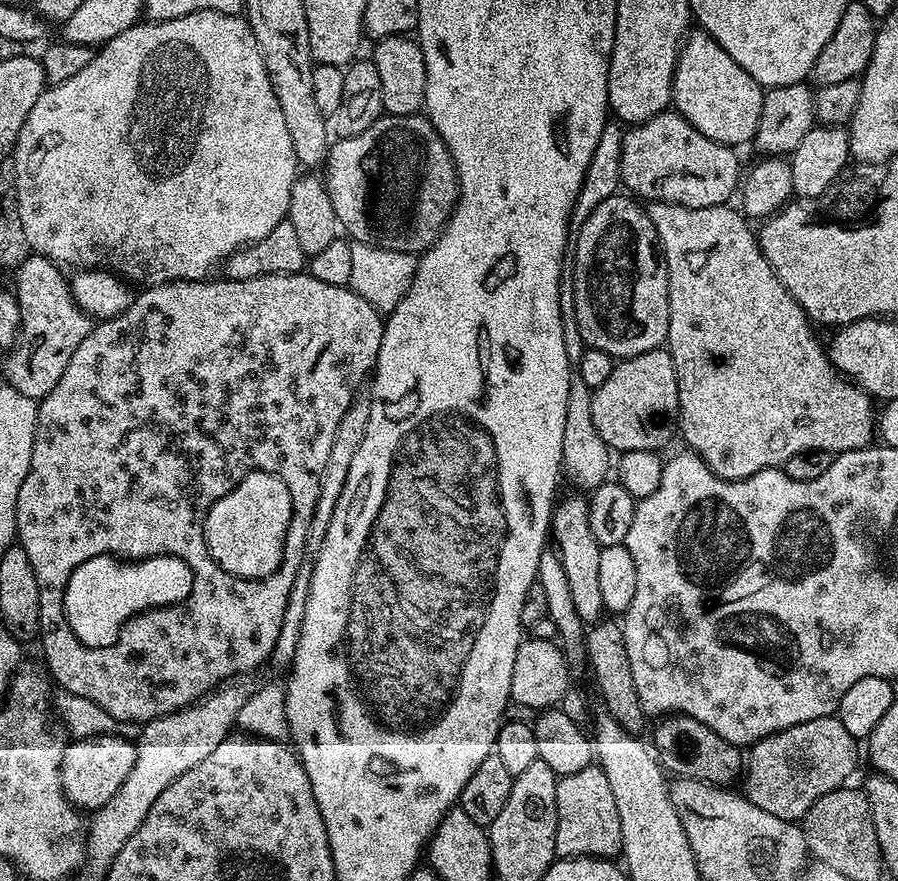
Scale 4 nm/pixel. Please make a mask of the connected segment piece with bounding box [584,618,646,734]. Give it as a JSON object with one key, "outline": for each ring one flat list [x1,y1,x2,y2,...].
{"outline":[[604,618,587,629,584,648,587,659,592,659,592,676,596,679,596,688,604,699,603,711,609,712,627,732,643,733,646,717,642,702,638,702,638,689,634,686,634,673,630,671,630,658,626,658,624,629,612,618]]}

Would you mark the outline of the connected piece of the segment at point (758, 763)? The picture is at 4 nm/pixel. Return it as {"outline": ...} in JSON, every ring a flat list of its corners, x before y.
{"outline":[[835,715,790,726,751,745,742,776,743,795,766,814,774,814,774,818,803,821,822,794,830,794,830,790,845,787,851,781,848,779,856,768,856,748,857,740]]}

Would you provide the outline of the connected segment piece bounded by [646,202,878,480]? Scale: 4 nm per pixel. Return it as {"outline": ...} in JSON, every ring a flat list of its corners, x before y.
{"outline":[[652,202,647,205,646,211,650,222,656,231,657,241,662,249,664,265,668,271,668,301,670,302,670,322,668,323,668,339,666,351,672,355,676,381,678,382,678,432,684,435,684,440,689,449,695,452,706,462,706,466,718,478,723,480,741,480,750,478,750,474,758,474,767,468,780,468,786,458,794,458,794,454,802,454,806,450,826,450,833,454,858,450,869,447,873,443,874,433,878,428,878,412,872,404,873,397,851,380,840,375,828,361,828,353,823,343,816,341,812,333,813,321,798,306,798,302,782,286,778,274,766,262,760,249,760,241,753,225,735,207,728,204,706,206,705,208,687,208,677,204,662,204]]}

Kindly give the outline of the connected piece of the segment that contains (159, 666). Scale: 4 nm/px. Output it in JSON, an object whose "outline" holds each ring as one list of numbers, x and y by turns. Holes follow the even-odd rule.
{"outline":[[307,271,266,274,245,280,216,279,175,280,169,284,145,287,141,291,144,293,141,296,139,293,122,314,109,320,101,320,92,327,90,334,82,338,82,346,74,350,74,358,66,362,66,370,62,373,62,378,58,378,58,386,54,386,54,390,43,396,36,406,36,429,30,470,26,474,26,482,22,482,22,490,18,490,16,540,19,547,26,550,26,558,30,558,30,566,34,566,34,578,38,578,38,644,44,647,43,663,49,677,63,691,78,694,78,698,90,698,90,702,98,702,98,706,102,706,106,714,119,721,147,722,180,708,189,708,209,692,216,691,221,684,243,677,240,676,243,672,252,672,259,664,269,663,278,642,278,634,282,630,286,602,290,602,290,588,294,586,294,578,298,578,298,570,306,562,304,552,309,551,310,518,314,518,314,506,318,506,322,470,326,470,326,457,330,455,330,445,334,443,338,422,342,422,342,414,350,410,352,399,373,375,378,350,382,346,385,317,378,310,374,310,374,306,370,306,366,298,353,292,351,287,329,286,326,282,318,282,318,278,308,275],[254,470,268,471,280,476,290,492,293,512,284,538,284,552,276,572,270,573,264,579,245,580,227,573,208,553,204,519,216,500,226,495],[99,556,140,560,133,566,132,572,124,576,128,588,120,584,116,592,108,596,113,610,116,611,112,616,112,624,107,624,108,604,104,600,94,601,88,616,84,613,88,608,88,595,96,596,100,592,99,578,84,572,80,576,84,584,72,584,72,575,83,564,88,564],[187,568,192,571,192,585,189,586,188,593,184,593,180,592,184,588,180,581,180,572]]}

